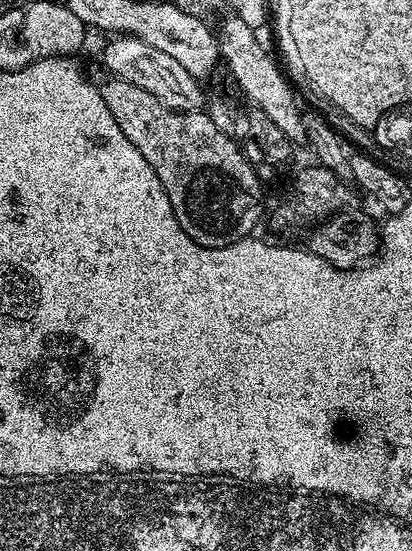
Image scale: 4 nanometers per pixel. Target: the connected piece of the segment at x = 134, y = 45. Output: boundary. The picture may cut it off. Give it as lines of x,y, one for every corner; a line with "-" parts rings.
113,35
108,38
108,41
109,46
105,49
105,65
112,76
123,79
127,83
135,83
135,87
143,87
143,91
155,95
155,99
159,99
159,103
166,105
169,109
177,109
181,113
192,113
202,108
203,97
201,101
200,85
202,82
192,77
187,67
182,67
176,59
171,59
171,55
159,51
159,47
151,47
151,43
143,43
143,39
138,37

